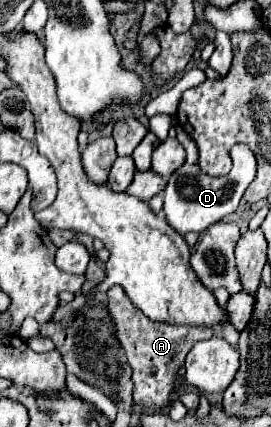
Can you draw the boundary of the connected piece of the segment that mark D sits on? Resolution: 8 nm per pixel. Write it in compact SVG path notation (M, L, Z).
M177 126L177 140L185 148L187 160L185 160L185 166L181 166L181 170L173 172L171 178L169 178L169 184L165 188L163 212L165 212L165 218L167 218L169 226L173 230L177 230L179 234L183 234L183 236L187 232L201 234L211 224L223 220L225 216L229 216L231 212L237 210L243 192L255 180L255 156L249 150L249 146L237 144L229 152L231 154L231 160L233 160L231 172L227 176L221 176L221 178L209 178L207 174L201 174L199 164L197 164L195 142L189 138L189 134L185 134L185 130L181 130L181 126Z

